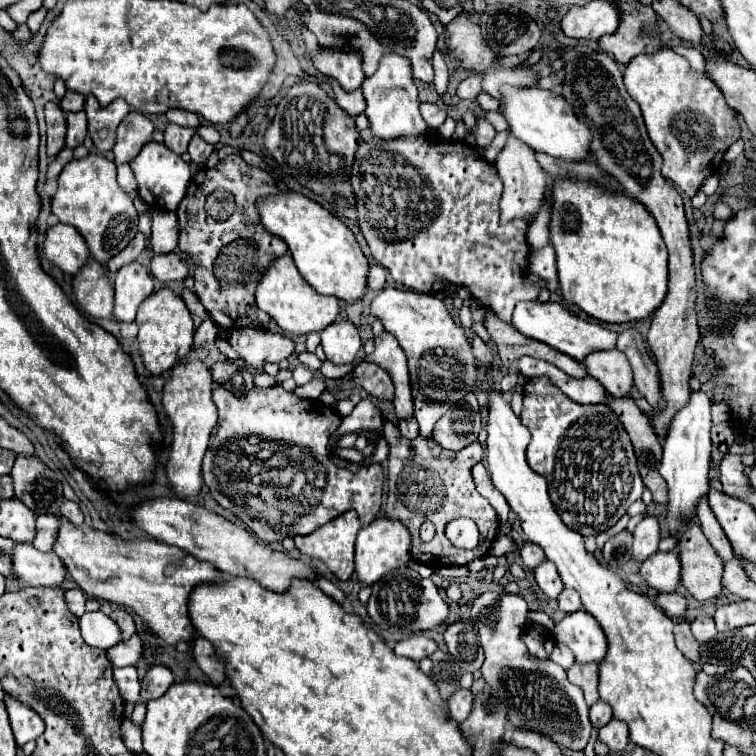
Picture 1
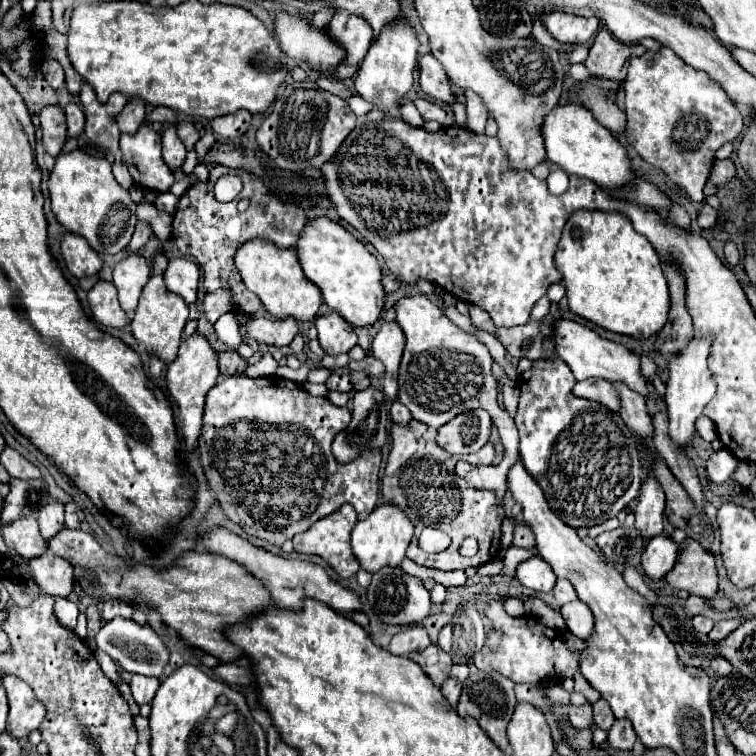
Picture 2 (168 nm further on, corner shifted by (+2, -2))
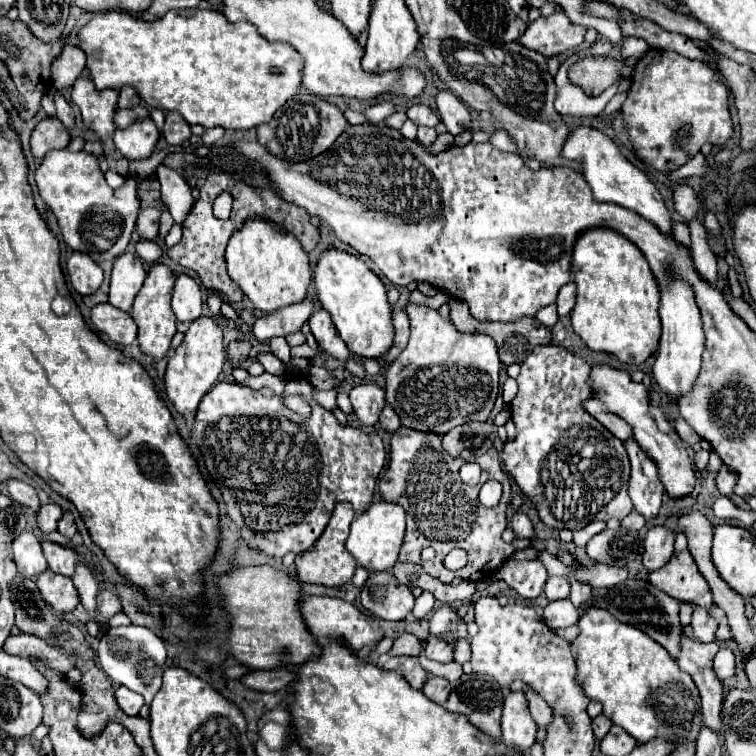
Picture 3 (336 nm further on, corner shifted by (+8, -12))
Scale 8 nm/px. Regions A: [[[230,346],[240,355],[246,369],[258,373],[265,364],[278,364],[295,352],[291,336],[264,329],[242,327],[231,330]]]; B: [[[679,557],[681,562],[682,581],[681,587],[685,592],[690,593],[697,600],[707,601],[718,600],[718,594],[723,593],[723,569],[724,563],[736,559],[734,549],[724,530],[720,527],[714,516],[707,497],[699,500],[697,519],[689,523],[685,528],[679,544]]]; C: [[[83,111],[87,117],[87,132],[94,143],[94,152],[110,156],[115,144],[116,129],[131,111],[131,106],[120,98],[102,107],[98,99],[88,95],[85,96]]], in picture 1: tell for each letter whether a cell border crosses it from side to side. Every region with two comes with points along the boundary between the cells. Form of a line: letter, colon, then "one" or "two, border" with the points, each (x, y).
A: one
B: two, border (697, 518), (703, 535), (723, 563)
C: one

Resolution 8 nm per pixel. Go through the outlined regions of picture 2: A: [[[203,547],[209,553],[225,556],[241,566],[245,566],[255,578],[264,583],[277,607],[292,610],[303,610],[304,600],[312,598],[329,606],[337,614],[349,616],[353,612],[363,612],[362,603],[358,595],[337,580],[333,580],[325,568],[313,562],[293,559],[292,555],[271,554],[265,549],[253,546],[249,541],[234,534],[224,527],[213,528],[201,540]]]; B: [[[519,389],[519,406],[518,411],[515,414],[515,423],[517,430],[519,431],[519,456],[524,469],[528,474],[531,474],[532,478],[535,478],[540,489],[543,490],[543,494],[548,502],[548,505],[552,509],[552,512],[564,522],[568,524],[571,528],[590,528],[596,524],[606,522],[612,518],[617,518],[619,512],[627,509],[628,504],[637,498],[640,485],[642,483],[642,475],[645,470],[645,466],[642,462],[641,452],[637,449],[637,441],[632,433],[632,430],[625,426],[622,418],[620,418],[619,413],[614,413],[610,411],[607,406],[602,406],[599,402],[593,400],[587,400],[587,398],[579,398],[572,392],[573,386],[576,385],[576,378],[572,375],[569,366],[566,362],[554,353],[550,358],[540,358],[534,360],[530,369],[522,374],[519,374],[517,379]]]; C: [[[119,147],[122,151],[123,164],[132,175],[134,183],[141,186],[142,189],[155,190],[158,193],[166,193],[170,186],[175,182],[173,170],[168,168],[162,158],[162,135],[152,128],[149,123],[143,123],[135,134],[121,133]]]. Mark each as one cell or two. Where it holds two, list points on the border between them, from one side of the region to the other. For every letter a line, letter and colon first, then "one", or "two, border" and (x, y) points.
A: one
B: one
C: one

